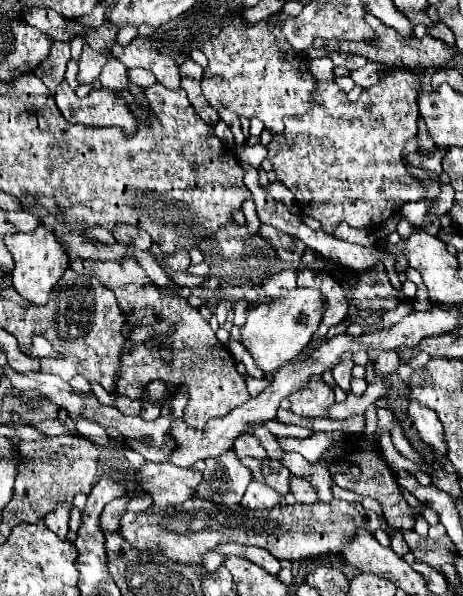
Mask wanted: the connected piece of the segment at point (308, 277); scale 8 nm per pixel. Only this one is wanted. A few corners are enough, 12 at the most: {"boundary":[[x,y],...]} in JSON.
{"boundary":[[302,269],[298,287],[316,287],[324,299],[324,319],[312,343],[348,313],[346,289],[322,271]]}

